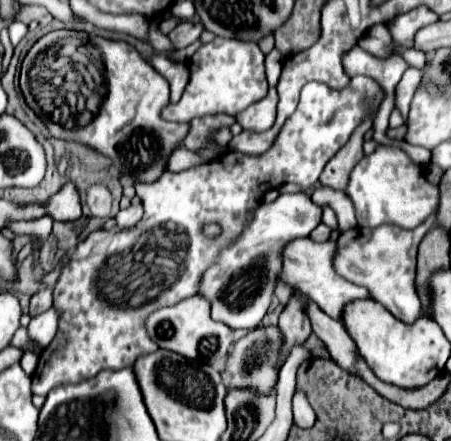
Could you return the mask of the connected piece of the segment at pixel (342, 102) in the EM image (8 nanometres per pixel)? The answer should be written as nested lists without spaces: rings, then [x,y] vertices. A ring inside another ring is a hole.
[[[354,76],[354,78],[350,80],[350,84],[348,84],[346,88],[342,88],[342,90],[330,90],[325,84],[309,82],[302,88],[302,96],[300,96],[300,104],[298,104],[296,112],[286,120],[286,124],[282,126],[282,132],[280,132],[278,138],[274,140],[272,148],[266,150],[264,154],[260,154],[260,156],[244,156],[242,152],[232,152],[232,150],[228,150],[226,154],[220,154],[218,158],[214,158],[210,164],[204,164],[204,166],[198,166],[198,168],[188,168],[188,170],[182,170],[182,172],[168,172],[168,170],[166,170],[166,172],[164,172],[156,182],[152,182],[152,184],[136,184],[136,194],[138,194],[138,198],[140,198],[142,204],[144,204],[144,216],[142,216],[142,220],[140,220],[134,228],[128,228],[128,230],[96,230],[96,232],[92,232],[84,242],[80,242],[80,244],[76,246],[76,250],[74,250],[70,262],[62,268],[62,274],[60,274],[60,278],[58,278],[58,284],[54,286],[54,306],[60,310],[58,332],[56,332],[52,344],[48,344],[46,352],[40,354],[38,368],[36,368],[34,374],[32,374],[32,392],[38,394],[38,396],[46,396],[46,394],[48,394],[52,388],[56,388],[56,386],[62,386],[62,384],[78,384],[78,382],[82,382],[82,380],[94,378],[98,372],[102,372],[102,370],[106,370],[106,368],[110,368],[110,370],[120,370],[120,368],[132,366],[138,356],[144,356],[144,354],[150,354],[150,352],[158,350],[158,346],[146,336],[146,328],[144,328],[146,316],[148,316],[150,312],[158,310],[158,308],[162,308],[162,306],[176,304],[178,300],[184,300],[184,298],[194,296],[194,294],[198,292],[198,282],[200,282],[204,270],[216,260],[218,252],[220,252],[222,248],[226,248],[226,246],[230,244],[230,240],[234,240],[234,238],[238,236],[238,232],[242,232],[242,228],[244,228],[244,224],[246,224],[246,220],[248,220],[250,208],[258,206],[258,202],[262,202],[262,196],[264,196],[268,190],[278,188],[278,186],[288,184],[288,182],[298,184],[304,192],[310,190],[310,188],[314,188],[314,184],[316,184],[318,178],[320,178],[320,172],[322,172],[324,164],[348,142],[348,138],[350,138],[350,134],[354,132],[354,128],[362,122],[366,108],[370,108],[370,104],[372,104],[372,108],[378,108],[380,102],[374,102],[374,100],[378,100],[380,96],[382,96],[382,88],[380,88],[380,86],[376,84],[376,81],[372,80],[370,76]],[[206,222],[218,222],[218,224],[222,226],[222,234],[220,234],[218,238],[214,238],[214,240],[206,238],[206,236],[202,234],[202,224],[206,224]]]

